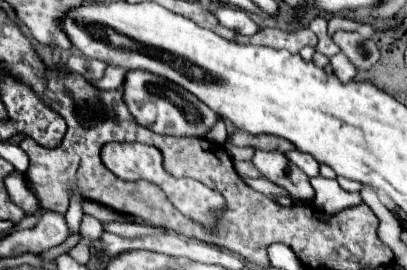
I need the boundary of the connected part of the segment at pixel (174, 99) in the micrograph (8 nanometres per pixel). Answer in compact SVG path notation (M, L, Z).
M142 70L128 72L122 84L122 92L124 92L124 102L130 114L134 116L134 120L140 126L154 128L158 134L206 138L206 134L219 119L219 116L215 112L210 112L210 108L204 102L200 102L194 94L184 92L184 88L180 88L178 92L176 84L160 76L154 76L150 72L142 72Z

